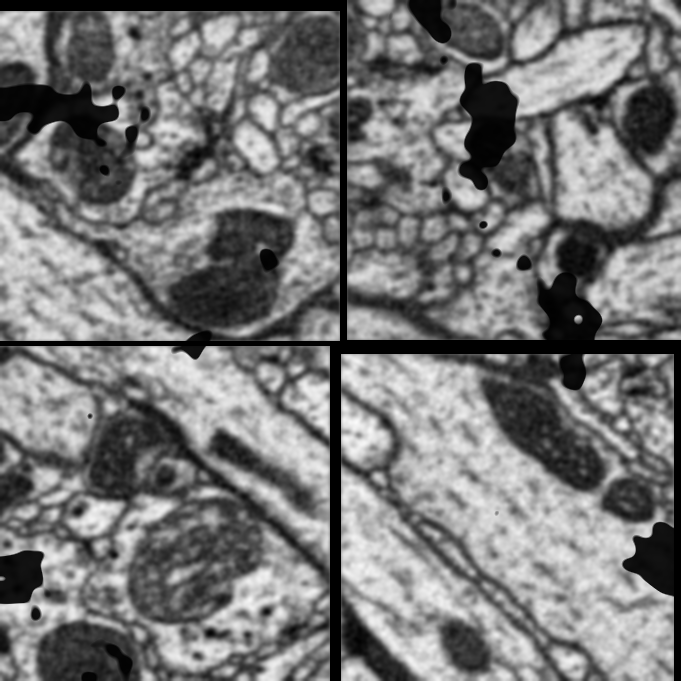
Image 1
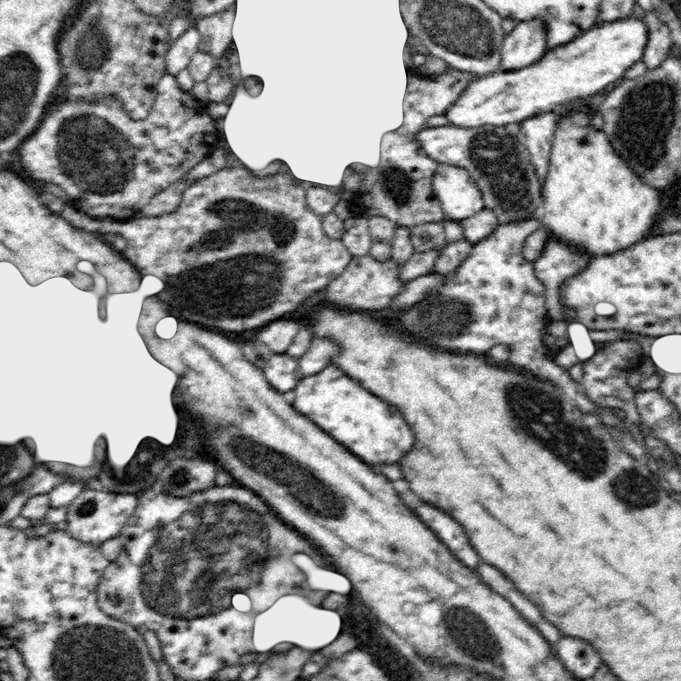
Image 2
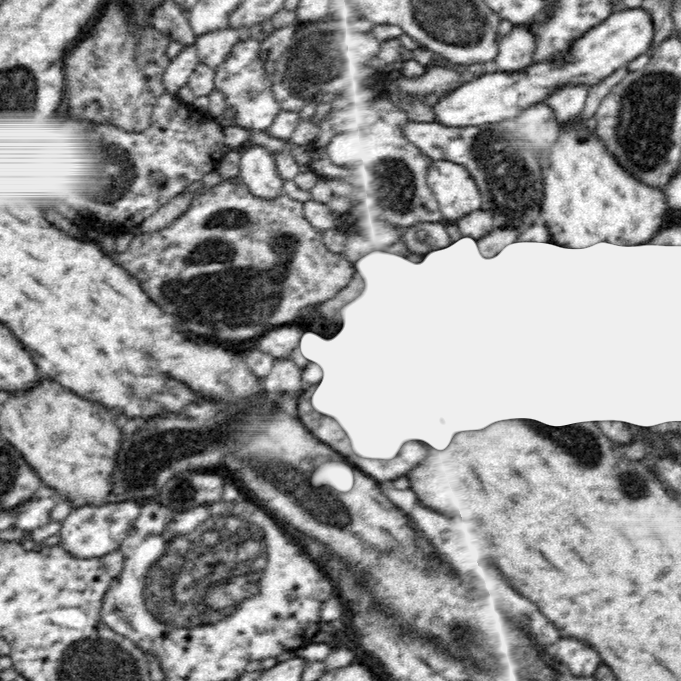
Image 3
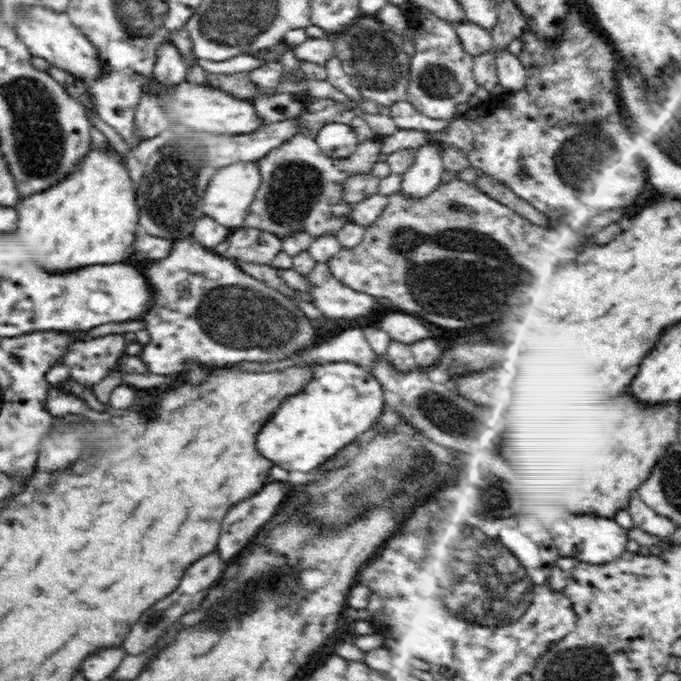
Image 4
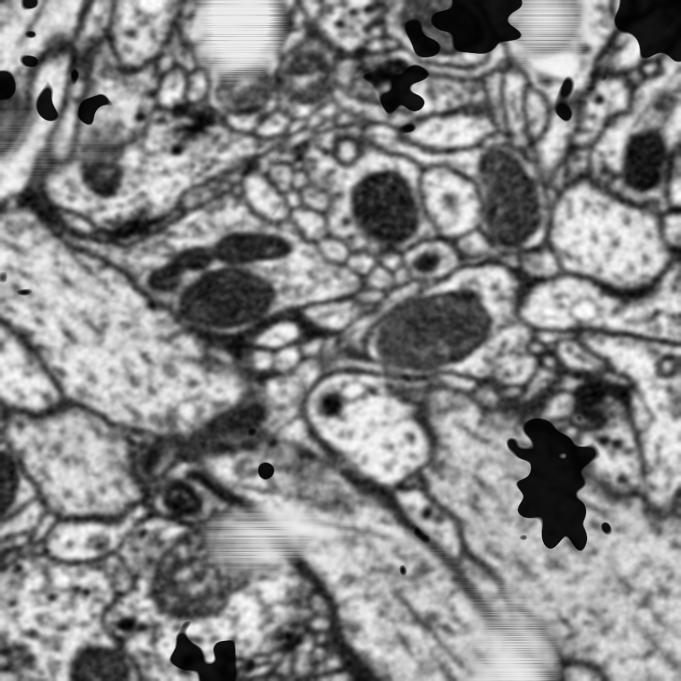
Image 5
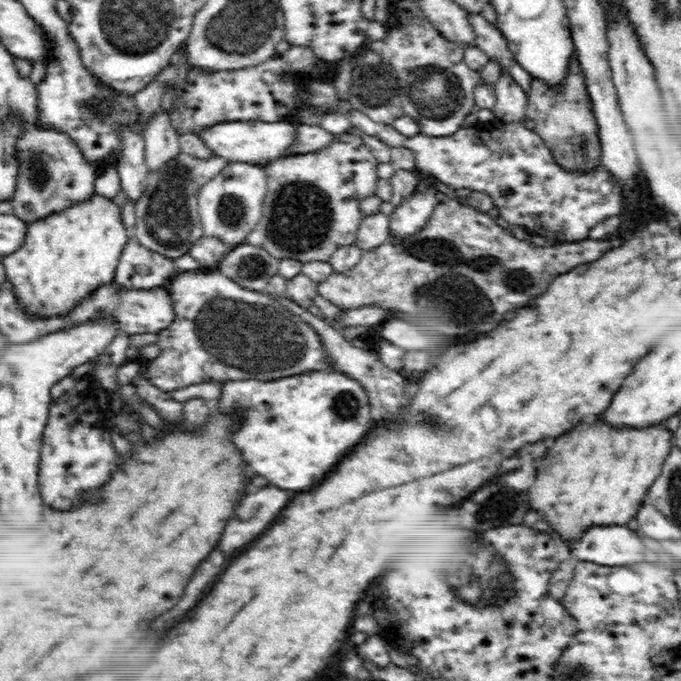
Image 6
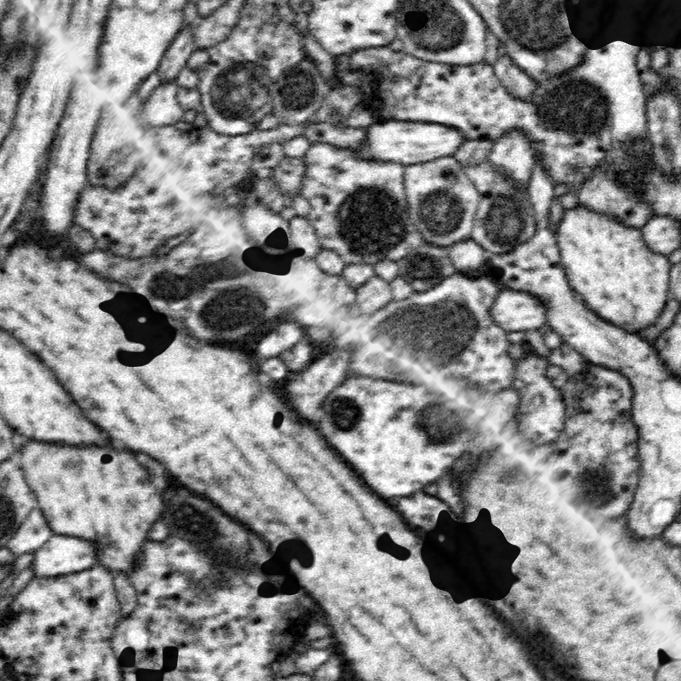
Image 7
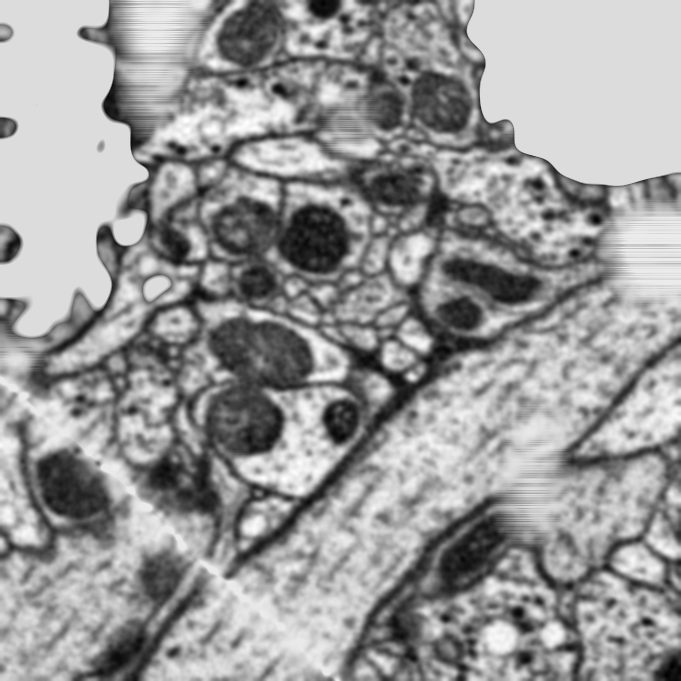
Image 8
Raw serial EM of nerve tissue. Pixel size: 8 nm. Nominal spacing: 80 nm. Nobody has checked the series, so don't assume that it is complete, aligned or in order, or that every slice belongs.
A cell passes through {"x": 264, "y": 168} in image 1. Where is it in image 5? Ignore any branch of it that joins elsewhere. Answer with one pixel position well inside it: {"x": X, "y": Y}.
{"x": 265, "y": 200}

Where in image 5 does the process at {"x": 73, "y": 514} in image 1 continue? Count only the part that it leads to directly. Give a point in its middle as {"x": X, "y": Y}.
{"x": 84, "y": 540}

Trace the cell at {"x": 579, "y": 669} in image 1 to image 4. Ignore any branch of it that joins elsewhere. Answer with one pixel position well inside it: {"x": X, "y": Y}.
{"x": 98, "y": 668}

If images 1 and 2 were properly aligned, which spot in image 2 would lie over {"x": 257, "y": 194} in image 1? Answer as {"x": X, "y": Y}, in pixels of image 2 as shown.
{"x": 258, "y": 184}

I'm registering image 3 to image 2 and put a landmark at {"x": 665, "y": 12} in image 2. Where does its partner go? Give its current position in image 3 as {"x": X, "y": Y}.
{"x": 664, "y": 5}

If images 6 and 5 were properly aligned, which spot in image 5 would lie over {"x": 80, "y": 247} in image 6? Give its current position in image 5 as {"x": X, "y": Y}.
{"x": 600, "y": 247}

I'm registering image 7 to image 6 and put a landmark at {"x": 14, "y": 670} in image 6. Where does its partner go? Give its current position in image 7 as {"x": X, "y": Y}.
{"x": 673, "y": 674}

